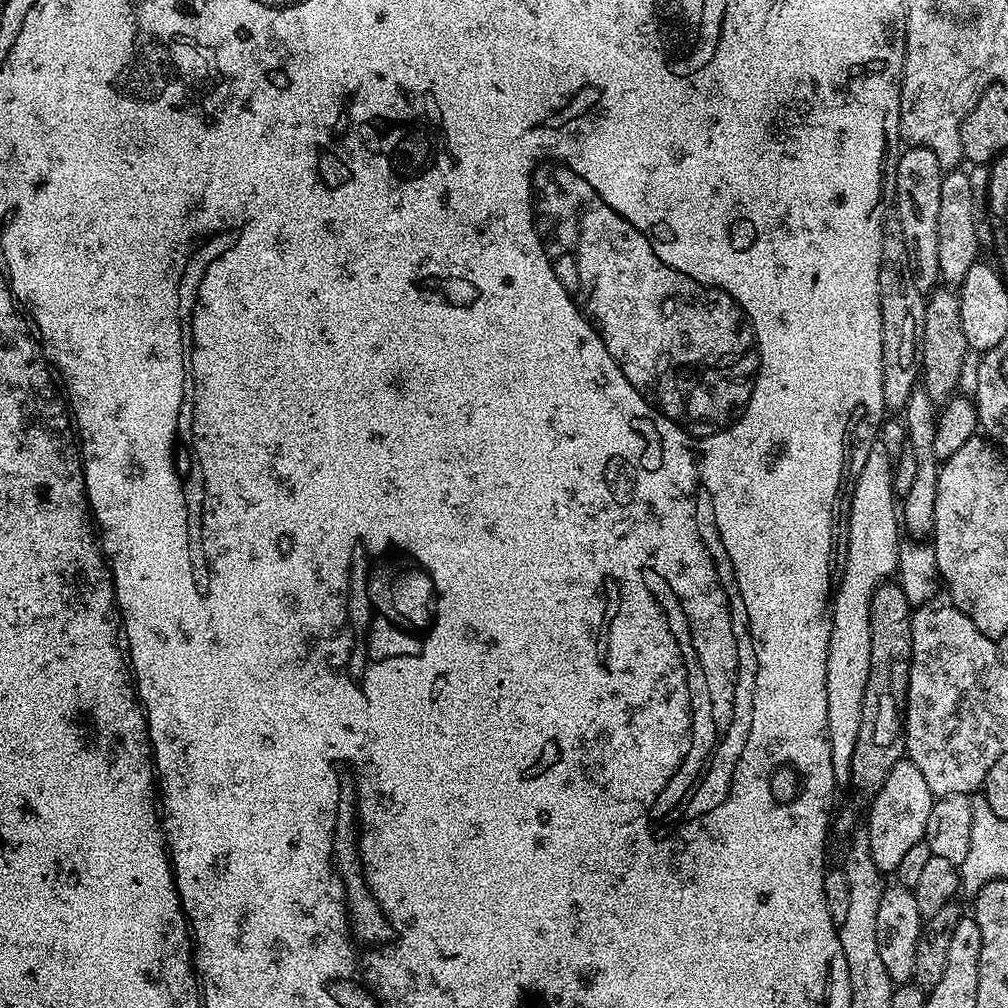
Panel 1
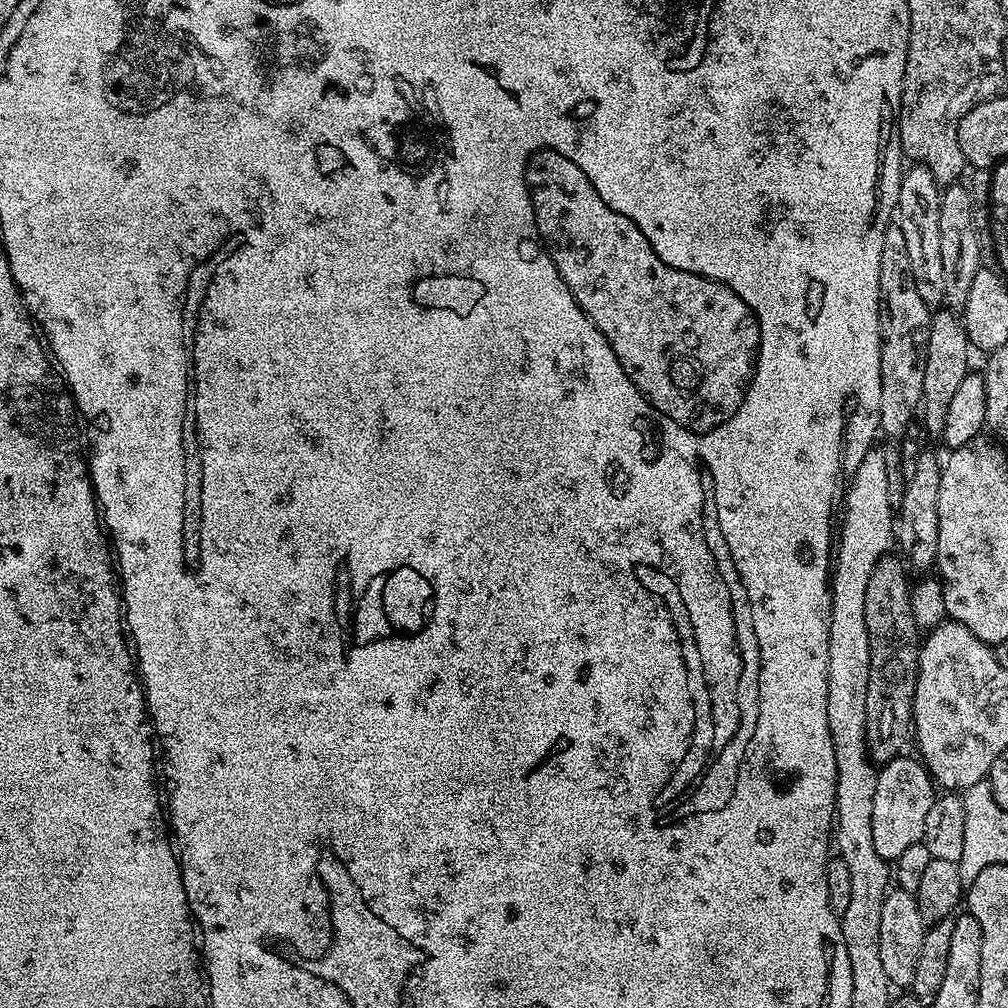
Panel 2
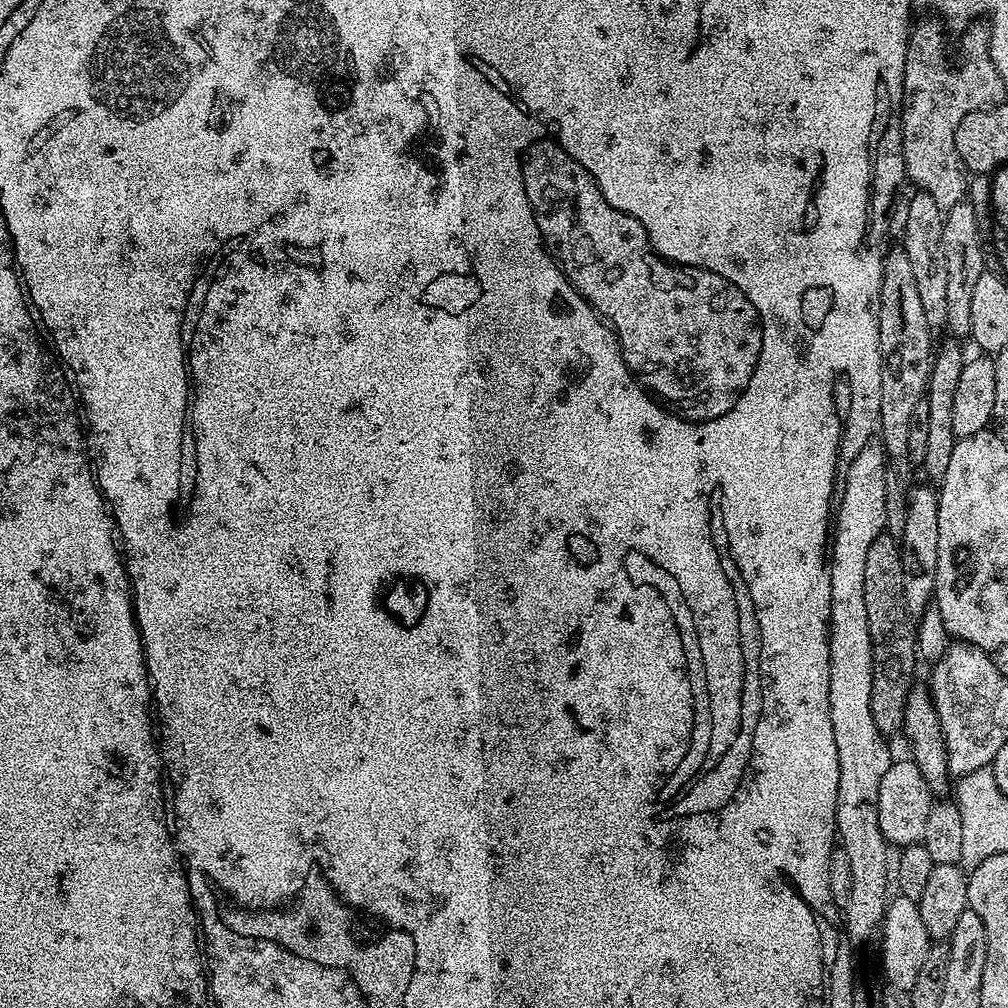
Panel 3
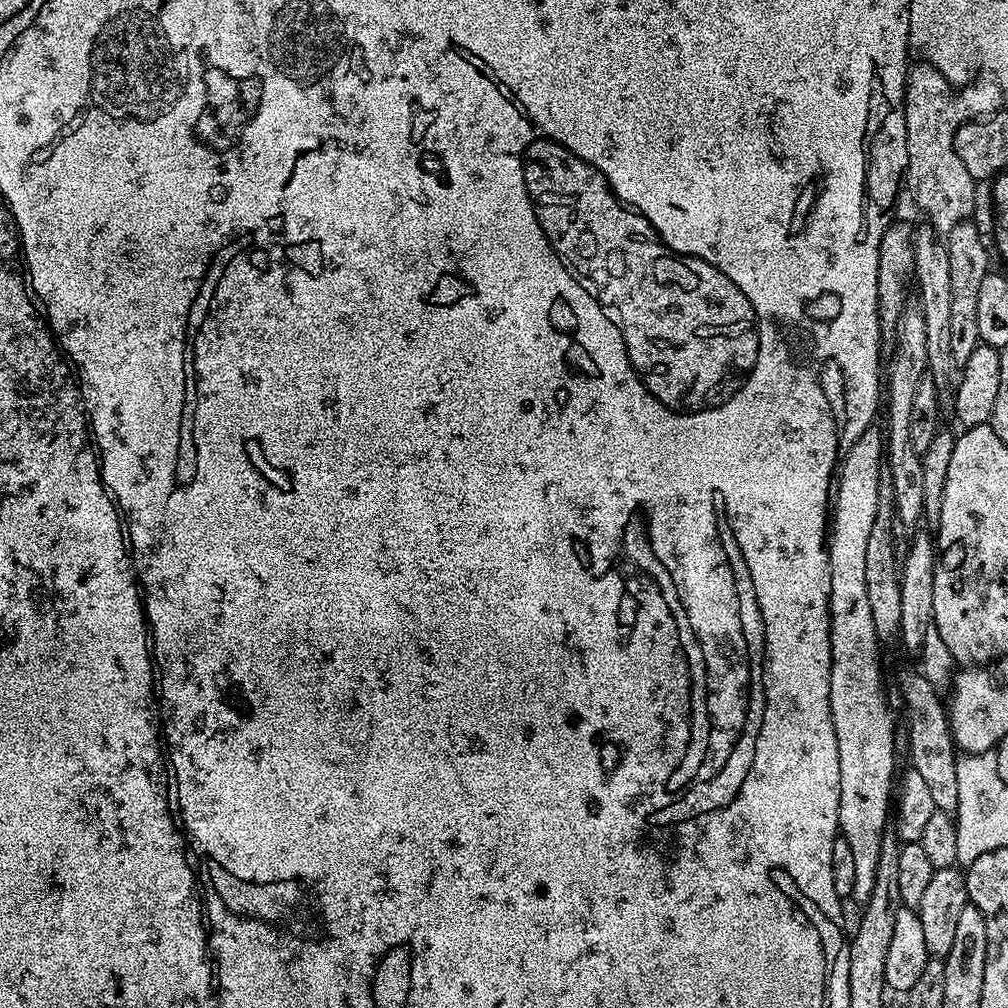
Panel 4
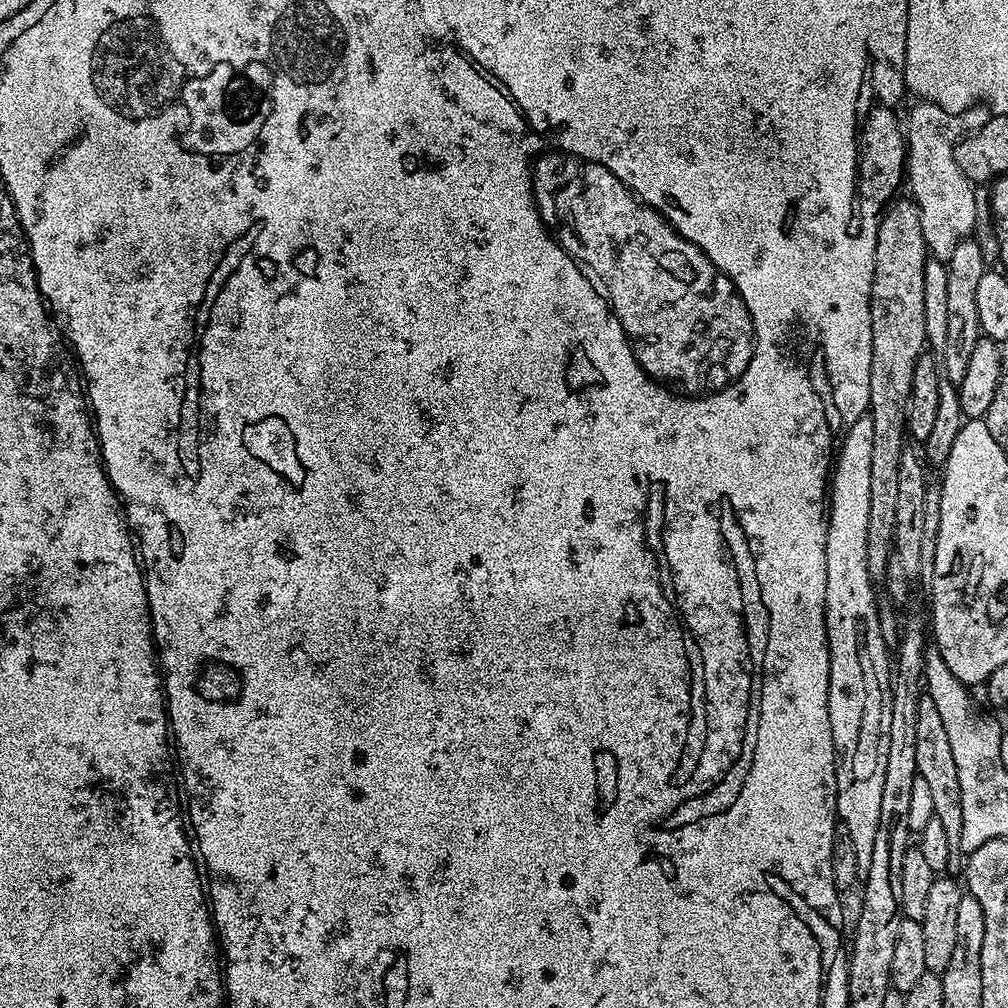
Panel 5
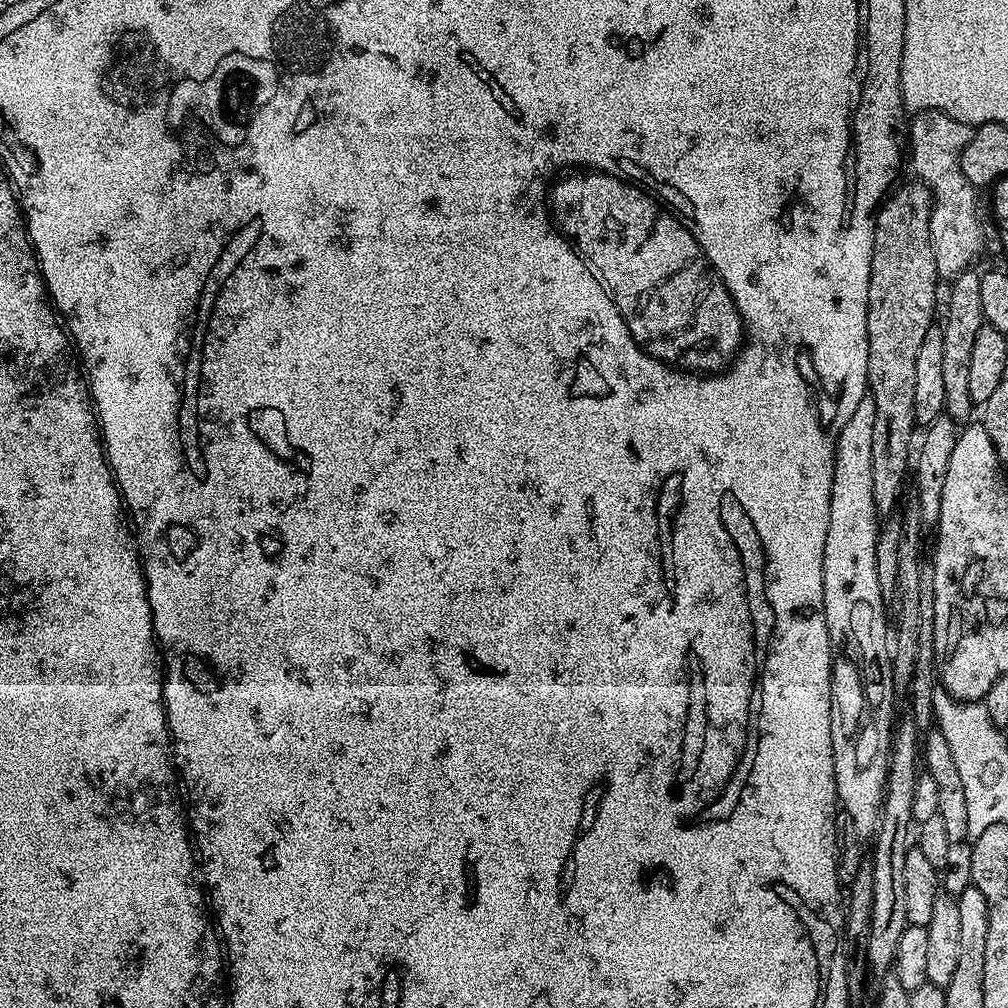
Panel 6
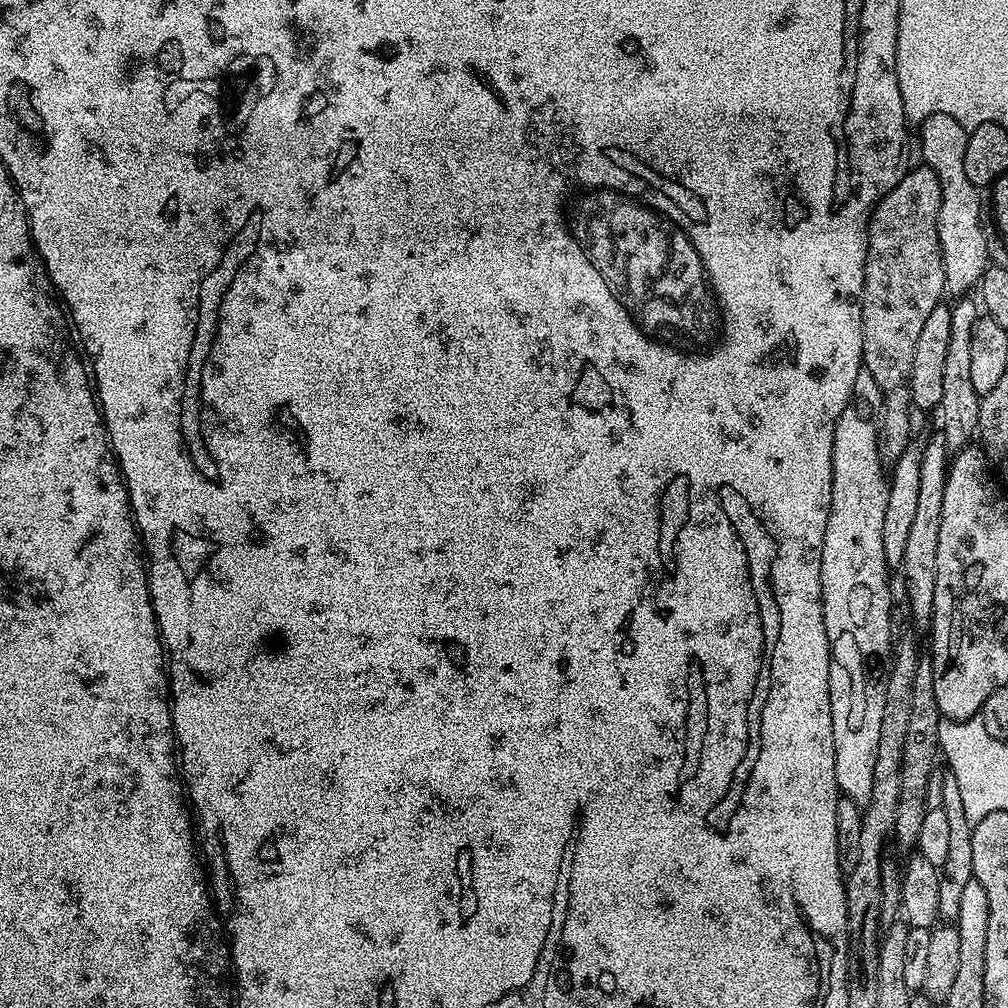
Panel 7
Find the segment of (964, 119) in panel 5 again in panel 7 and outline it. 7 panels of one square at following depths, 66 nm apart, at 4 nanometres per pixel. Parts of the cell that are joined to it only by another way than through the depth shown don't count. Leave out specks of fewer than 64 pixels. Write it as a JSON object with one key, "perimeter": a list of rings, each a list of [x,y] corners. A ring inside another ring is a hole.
{"perimeter":[[[932,114],[920,125],[920,156],[923,163],[934,174],[938,174],[938,182],[942,186],[942,206],[938,214],[938,238],[942,250],[942,266],[944,267],[944,287],[947,295],[952,298],[964,298],[968,292],[979,285],[984,272],[990,266],[988,251],[986,250],[986,238],[982,235],[982,210],[980,210],[981,193],[966,178],[966,142],[968,141],[969,129],[959,124],[950,114]]]}

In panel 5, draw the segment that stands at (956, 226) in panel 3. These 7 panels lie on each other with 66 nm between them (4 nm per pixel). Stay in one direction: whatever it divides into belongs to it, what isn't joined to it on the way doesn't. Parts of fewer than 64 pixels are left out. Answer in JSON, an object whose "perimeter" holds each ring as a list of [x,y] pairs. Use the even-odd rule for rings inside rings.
{"perimeter":[[[972,238],[958,242],[954,254],[946,263],[948,265],[946,287],[950,290],[946,311],[950,323],[946,329],[946,346],[942,350],[942,372],[950,378],[952,384],[959,386],[962,377],[966,374],[966,365],[970,362],[970,353],[974,351],[974,346],[982,335],[978,322],[977,291],[982,274],[986,271],[986,265],[982,258],[982,250]]]}

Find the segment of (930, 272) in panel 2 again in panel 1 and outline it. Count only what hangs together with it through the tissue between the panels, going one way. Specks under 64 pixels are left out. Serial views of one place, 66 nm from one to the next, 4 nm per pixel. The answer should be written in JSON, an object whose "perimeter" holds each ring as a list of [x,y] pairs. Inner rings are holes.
{"perimeter":[[[908,146],[901,151],[896,162],[896,194],[894,197],[894,216],[900,221],[902,238],[910,254],[910,270],[914,274],[914,286],[925,294],[932,292],[941,283],[938,266],[938,206],[942,202],[942,178],[945,169],[941,168],[932,150]]]}

